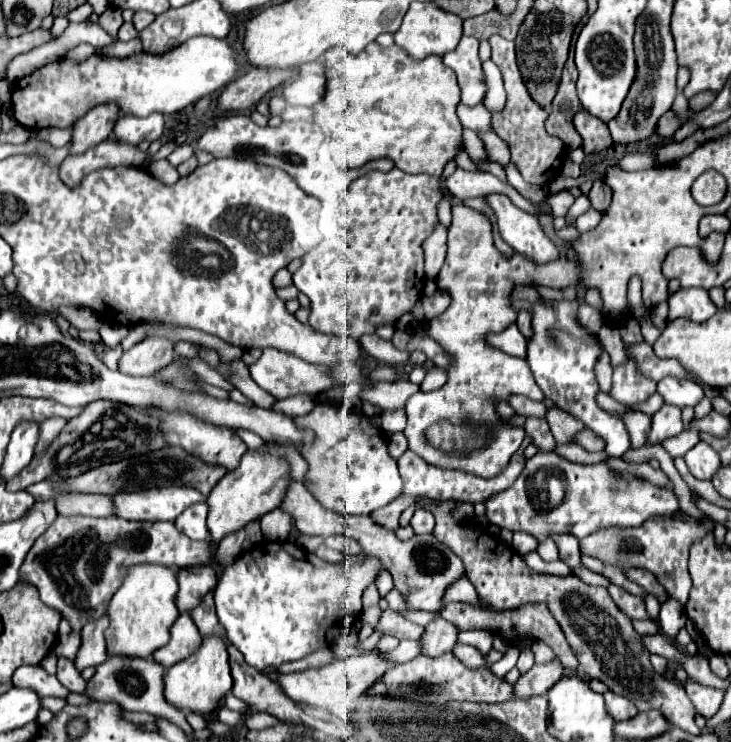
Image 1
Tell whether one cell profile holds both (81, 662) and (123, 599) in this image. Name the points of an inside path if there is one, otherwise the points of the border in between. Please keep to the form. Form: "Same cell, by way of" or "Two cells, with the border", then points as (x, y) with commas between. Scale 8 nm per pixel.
Two cells, with the border (107, 615), (110, 621), (110, 625), (108, 626), (105, 635), (107, 640), (106, 650), (109, 657)

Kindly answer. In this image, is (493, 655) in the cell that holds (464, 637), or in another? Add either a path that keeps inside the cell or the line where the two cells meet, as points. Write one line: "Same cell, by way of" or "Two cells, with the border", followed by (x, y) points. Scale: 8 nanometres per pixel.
Two cells, with the border (457, 643), (474, 646), (483, 654), (488, 654), (493, 647)

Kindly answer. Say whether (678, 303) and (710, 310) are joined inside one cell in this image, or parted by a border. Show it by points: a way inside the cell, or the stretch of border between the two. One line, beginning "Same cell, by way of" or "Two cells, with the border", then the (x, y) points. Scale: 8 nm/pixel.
Same cell, by way of (680, 294), (706, 308)

